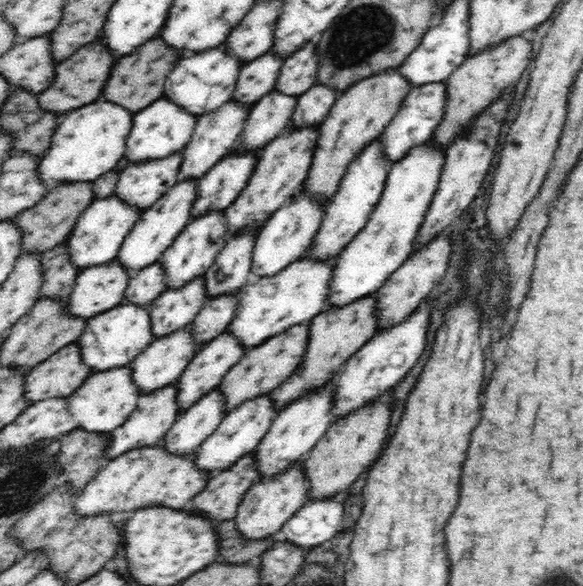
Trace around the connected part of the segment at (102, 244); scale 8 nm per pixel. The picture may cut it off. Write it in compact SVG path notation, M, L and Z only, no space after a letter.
M110 195L106 199L94 199L83 215L80 215L80 219L76 221L76 226L66 240L70 261L73 261L74 266L80 268L80 271L113 261L124 239L132 231L132 227L138 223L142 213L144 209L128 206L123 199L115 195Z

